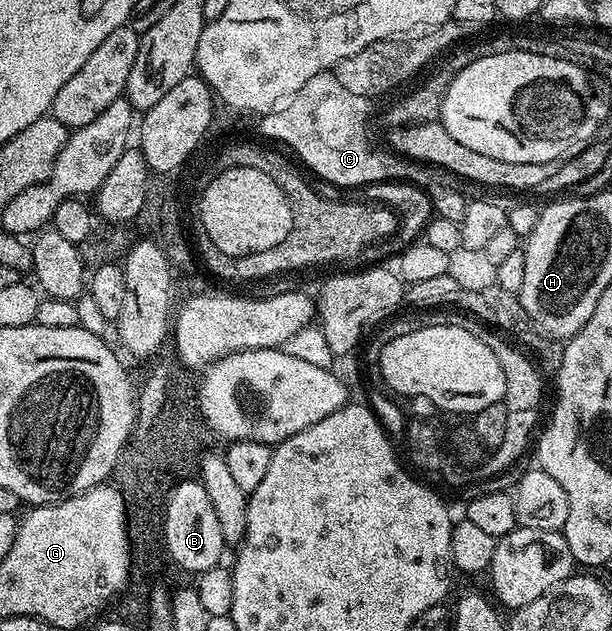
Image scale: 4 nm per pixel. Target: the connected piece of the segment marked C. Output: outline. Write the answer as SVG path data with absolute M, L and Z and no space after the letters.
M335 71L319 72L314 74L314 78L310 78L310 82L306 82L306 86L302 86L302 90L288 97L271 112L263 113L259 117L260 128L270 139L281 140L285 144L283 145L285 149L293 148L317 172L320 180L328 180L336 185L337 189L356 188L359 184L367 186L388 182L397 177L394 175L400 168L394 162L393 155L383 156L382 153L376 152L371 138L368 137L368 104L370 104L369 97L359 96L346 90L346 86L338 82Z

